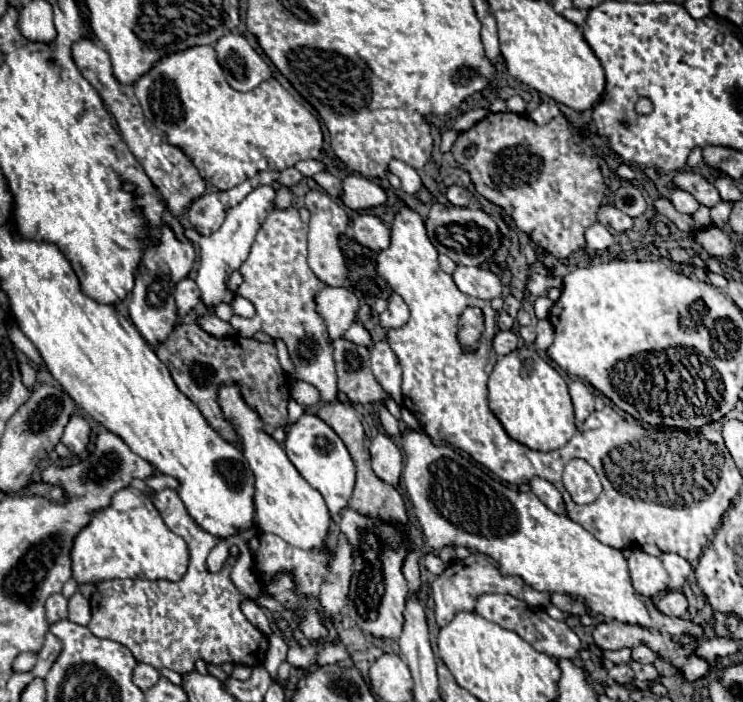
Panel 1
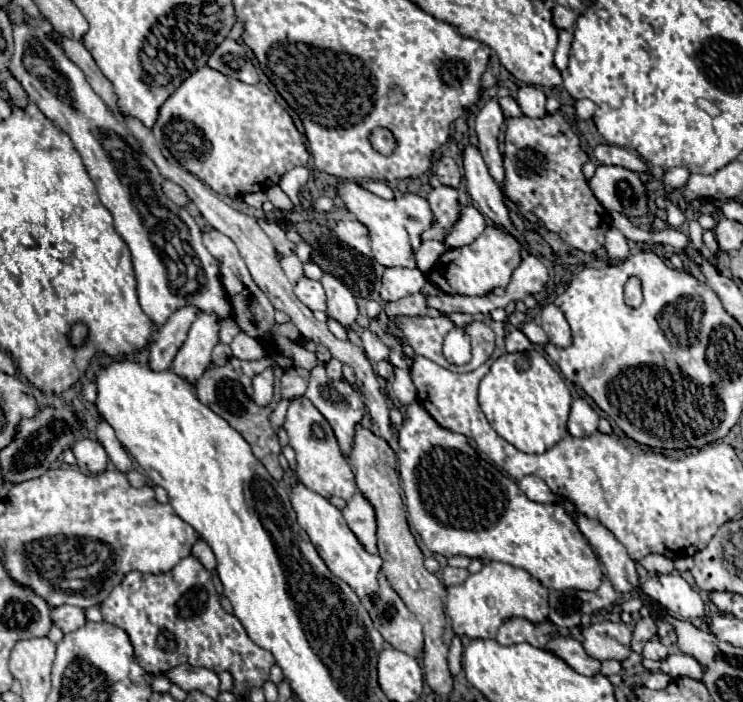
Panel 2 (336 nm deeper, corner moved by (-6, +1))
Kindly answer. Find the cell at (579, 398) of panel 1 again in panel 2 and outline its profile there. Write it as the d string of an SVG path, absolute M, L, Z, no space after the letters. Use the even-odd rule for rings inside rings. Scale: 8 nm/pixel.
M578 398L572 402L570 408L570 418L568 418L568 432L576 438L590 436L598 430L598 414L592 410L592 406Z

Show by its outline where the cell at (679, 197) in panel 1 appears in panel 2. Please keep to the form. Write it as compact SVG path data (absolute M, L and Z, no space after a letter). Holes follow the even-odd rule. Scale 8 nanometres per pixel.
M692 220L690 222L690 234L688 234L688 238L690 238L690 242L694 244L694 248L696 250L702 250L702 246L704 246L704 242L702 242L702 228L700 228L700 224L696 222L696 220Z

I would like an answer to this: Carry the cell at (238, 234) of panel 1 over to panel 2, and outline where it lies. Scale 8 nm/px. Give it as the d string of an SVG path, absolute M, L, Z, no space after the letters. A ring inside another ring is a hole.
M198 312L186 342L182 344L172 362L172 372L188 380L188 384L196 384L196 380L206 372L210 364L212 348L218 344L218 330L220 330L218 316Z

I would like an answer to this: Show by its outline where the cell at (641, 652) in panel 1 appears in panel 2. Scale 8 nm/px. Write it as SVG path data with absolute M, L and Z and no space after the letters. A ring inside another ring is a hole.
M652 638L646 646L644 646L644 652L642 652L644 658L652 658L652 660L664 660L668 656L668 648L658 640L658 638Z

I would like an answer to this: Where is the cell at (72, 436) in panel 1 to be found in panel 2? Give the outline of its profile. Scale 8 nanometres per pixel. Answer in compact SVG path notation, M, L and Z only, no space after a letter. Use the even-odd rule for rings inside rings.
M78 440L74 446L72 446L72 452L76 456L76 464L82 472L90 472L90 474L100 474L106 470L108 466L108 456L106 456L106 450L100 442L96 440Z

